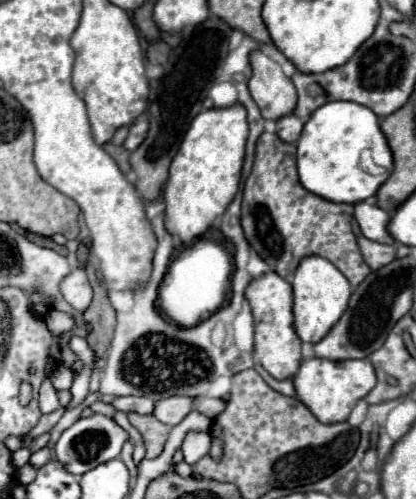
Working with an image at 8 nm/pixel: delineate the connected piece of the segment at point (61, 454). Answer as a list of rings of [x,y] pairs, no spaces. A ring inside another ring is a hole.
[[[95,413],[91,417],[79,419],[67,431],[63,431],[63,435],[59,437],[59,441],[55,445],[55,459],[67,469],[67,473],[83,475],[87,471],[95,469],[97,465],[119,457],[121,447],[127,439],[129,439],[129,435],[125,433],[125,429],[121,429],[111,417]]]

